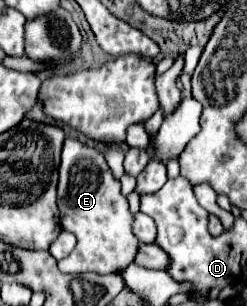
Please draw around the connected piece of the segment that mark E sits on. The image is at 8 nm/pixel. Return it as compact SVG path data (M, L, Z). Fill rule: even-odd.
M78 139L64 141L58 183L58 207L62 229L72 231L78 239L76 251L58 261L60 271L94 271L106 275L120 273L132 263L140 241L132 235L132 213L128 211L128 201L120 191L120 181L114 179L104 155L94 147L80 143Z

